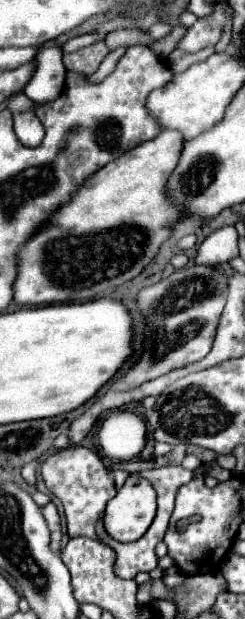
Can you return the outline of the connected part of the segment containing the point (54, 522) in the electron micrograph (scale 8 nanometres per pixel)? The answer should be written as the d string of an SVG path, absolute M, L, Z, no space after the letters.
M54 503L44 505L44 507L42 507L42 515L44 515L46 523L48 523L50 533L52 533L50 547L56 549L56 551L60 551L60 537L62 537L62 533L60 533L60 515L58 515L58 511L56 511L56 505L54 505Z

